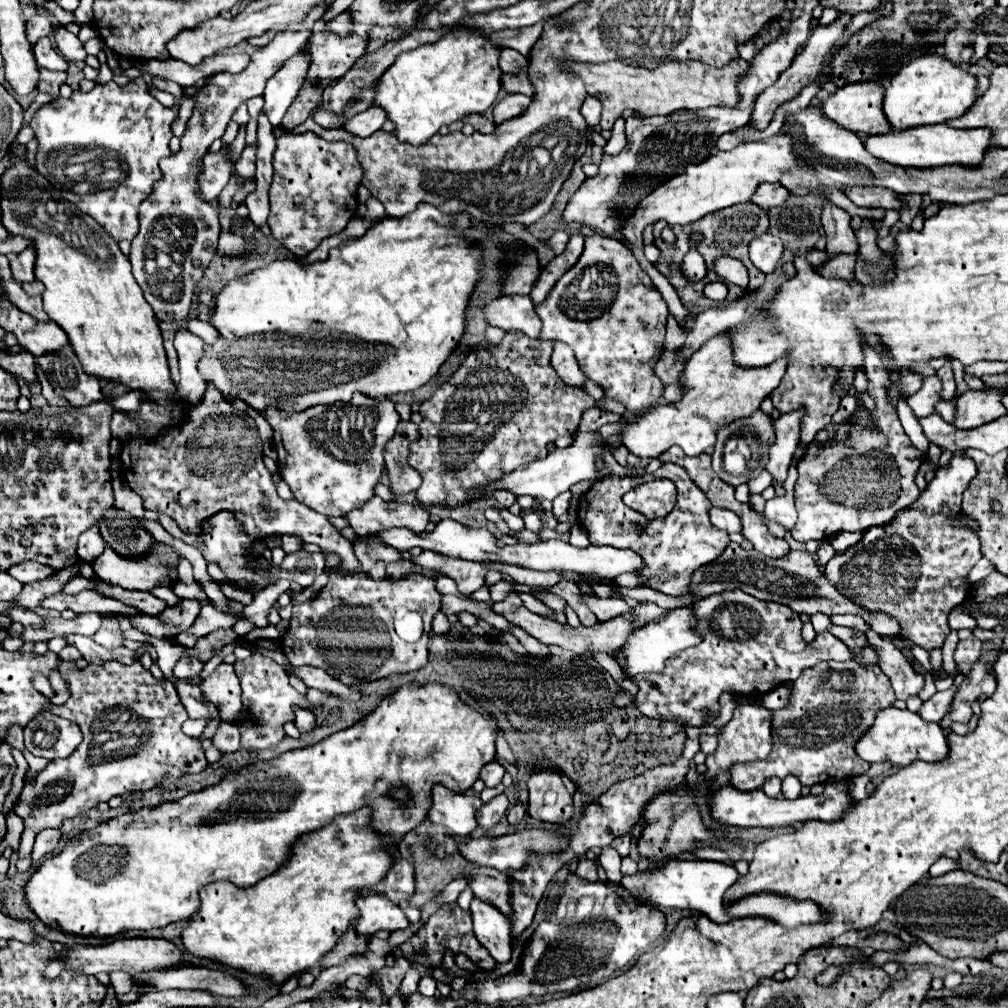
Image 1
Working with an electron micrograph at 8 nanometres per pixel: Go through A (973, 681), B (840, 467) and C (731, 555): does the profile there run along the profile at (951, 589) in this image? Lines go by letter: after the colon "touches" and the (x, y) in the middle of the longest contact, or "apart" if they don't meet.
A: apart
B: touches (894, 517)
C: touches (859, 603)

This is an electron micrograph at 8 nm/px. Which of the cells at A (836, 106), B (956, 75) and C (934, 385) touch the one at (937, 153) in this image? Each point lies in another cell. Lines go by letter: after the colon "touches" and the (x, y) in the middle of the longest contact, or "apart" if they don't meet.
A: touches (876, 134)
B: touches (919, 126)
C: apart

